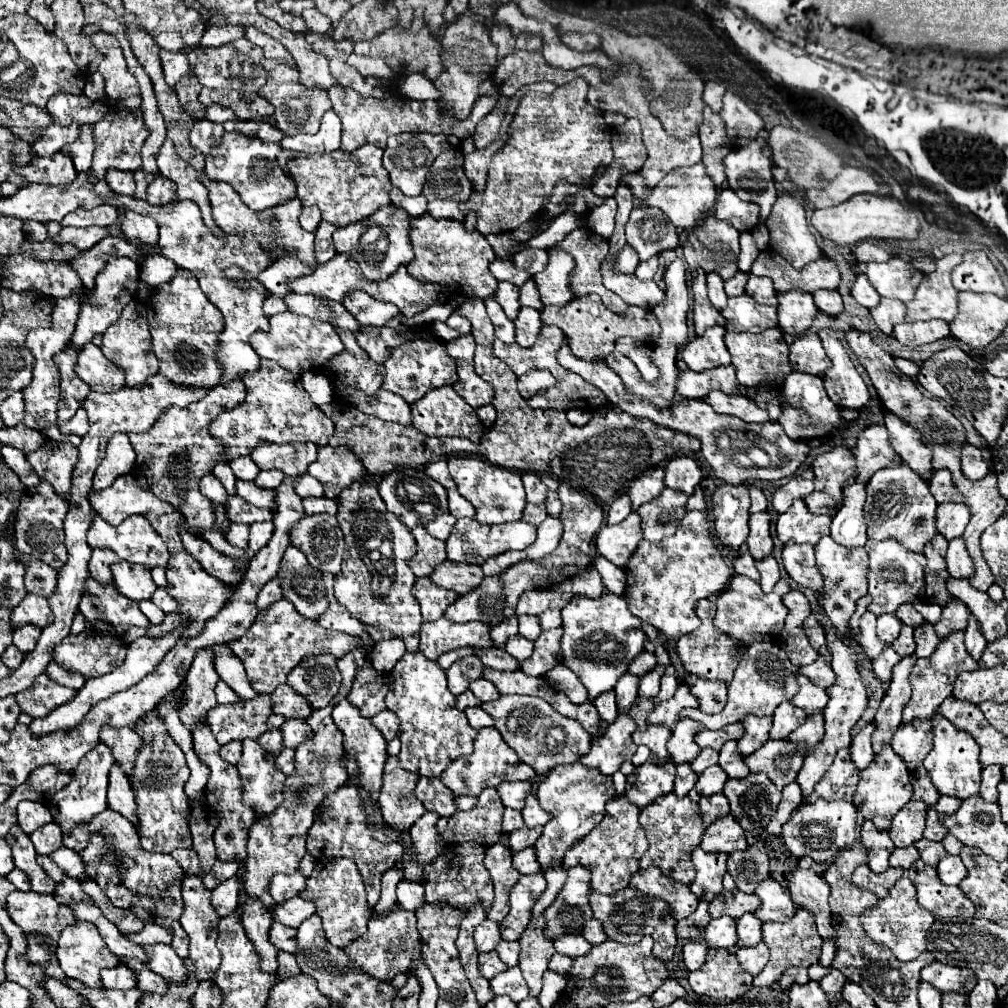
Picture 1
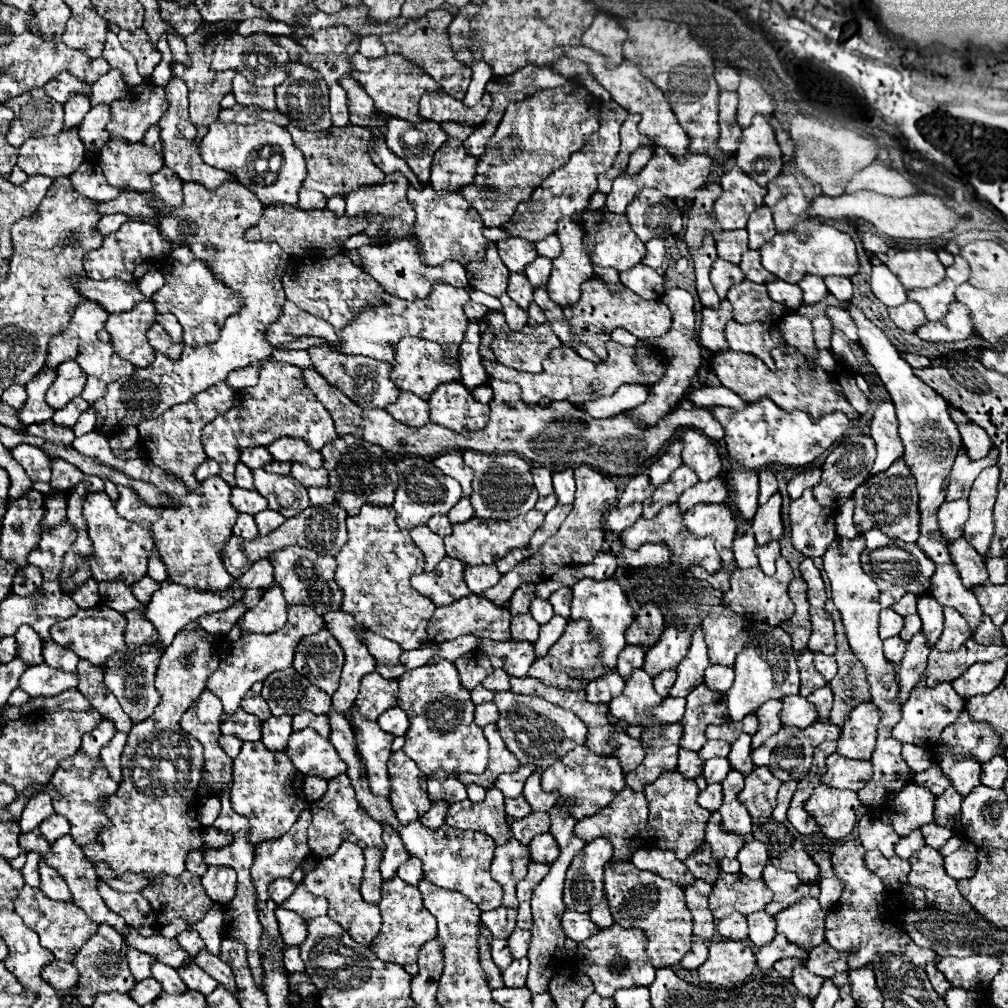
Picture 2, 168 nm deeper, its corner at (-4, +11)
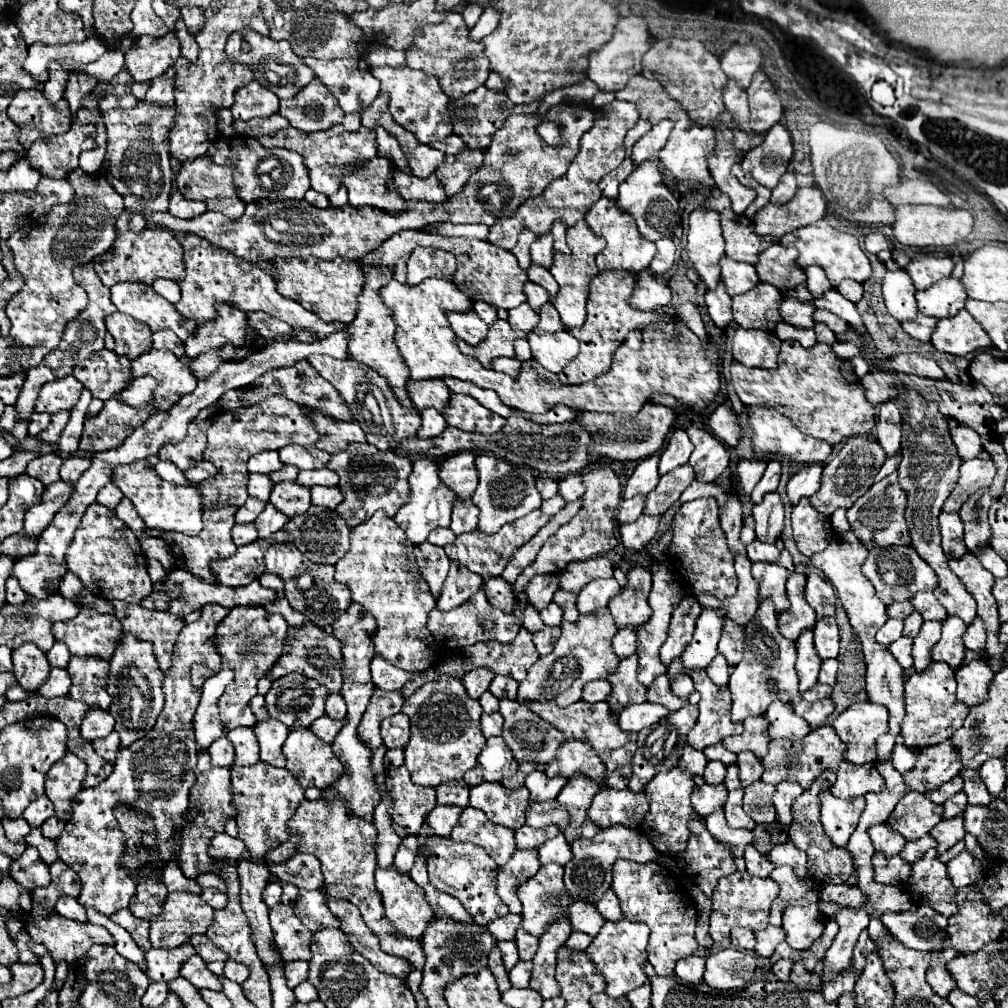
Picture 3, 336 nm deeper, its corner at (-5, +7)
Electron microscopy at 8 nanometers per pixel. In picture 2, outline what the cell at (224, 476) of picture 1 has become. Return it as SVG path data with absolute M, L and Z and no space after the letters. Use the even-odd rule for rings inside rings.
M238 462L238 468L236 468L236 482L240 488L254 488L254 480L252 480L252 470L248 466L244 466L242 462Z

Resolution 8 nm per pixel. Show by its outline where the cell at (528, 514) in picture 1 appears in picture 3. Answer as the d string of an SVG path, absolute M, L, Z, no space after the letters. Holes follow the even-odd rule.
M557 494L557 496L553 496L553 498L549 498L547 502L541 504L541 512L547 514L547 516L553 516L553 514L557 514L563 506L565 506L565 500Z

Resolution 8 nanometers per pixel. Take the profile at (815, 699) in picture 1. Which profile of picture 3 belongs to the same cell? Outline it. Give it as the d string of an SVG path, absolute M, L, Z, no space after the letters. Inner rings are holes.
M805 630L797 640L797 674L799 674L799 692L807 692L815 686L821 658L815 654L813 632Z

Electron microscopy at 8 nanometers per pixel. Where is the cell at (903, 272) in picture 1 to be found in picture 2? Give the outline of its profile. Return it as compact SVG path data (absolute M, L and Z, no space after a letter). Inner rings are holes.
M900 250L888 256L886 266L902 278L906 290L934 286L946 276L946 268L934 250Z

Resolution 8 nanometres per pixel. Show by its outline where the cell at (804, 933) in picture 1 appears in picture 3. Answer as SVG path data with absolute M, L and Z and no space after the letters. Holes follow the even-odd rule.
M817 904L811 906L791 906L783 912L783 930L787 934L787 944L795 950L811 948L813 940L823 934L827 916Z

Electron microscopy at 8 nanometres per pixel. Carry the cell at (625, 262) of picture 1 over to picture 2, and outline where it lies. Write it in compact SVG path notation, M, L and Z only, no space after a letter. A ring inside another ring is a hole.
M608 208L600 210L588 210L582 214L582 224L586 234L590 236L590 248L592 248L592 262L602 266L602 268L614 268L618 272L624 272L628 268L634 268L636 264L642 262L646 256L646 246L644 242L630 230L630 224L626 216L614 214Z

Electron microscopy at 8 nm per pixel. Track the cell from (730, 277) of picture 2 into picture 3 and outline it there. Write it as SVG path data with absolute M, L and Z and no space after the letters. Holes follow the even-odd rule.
M721 258L719 264L721 264L721 282L723 282L725 290L729 292L729 296L747 292L759 282L757 272L751 264L735 262L729 258Z

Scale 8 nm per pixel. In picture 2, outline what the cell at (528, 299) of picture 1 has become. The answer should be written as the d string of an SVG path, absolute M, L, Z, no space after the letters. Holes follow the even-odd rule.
M536 256L536 260L526 266L526 276L532 282L532 286L538 288L548 282L550 270L552 270L552 260L544 258L544 256Z

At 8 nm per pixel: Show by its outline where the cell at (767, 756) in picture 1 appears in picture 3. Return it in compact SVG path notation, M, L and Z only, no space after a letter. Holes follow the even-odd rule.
M821 726L801 740L771 740L769 752L761 760L765 766L761 780L767 784L779 784L783 780L793 780L793 782L799 782L807 790L811 786L811 782L825 768L837 770L841 760L843 760L843 742L839 740L839 736L835 734L835 730L831 726Z

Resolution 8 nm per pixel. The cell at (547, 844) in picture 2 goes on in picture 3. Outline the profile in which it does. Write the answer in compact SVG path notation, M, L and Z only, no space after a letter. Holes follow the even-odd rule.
M559 832L555 838L547 840L543 846L539 846L539 860L541 864L561 864L565 866L571 860L571 846L567 844L565 836Z

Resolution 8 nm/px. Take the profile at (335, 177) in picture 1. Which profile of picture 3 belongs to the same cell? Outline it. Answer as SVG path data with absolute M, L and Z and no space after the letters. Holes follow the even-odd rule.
M337 124L325 132L307 132L307 134L299 132L293 126L287 126L287 128L279 130L279 134L259 138L259 142L269 148L287 148L287 150L301 154L305 158L305 166L309 170L311 188L325 196L331 196L339 190L345 172L353 172L353 170L357 170L357 164L365 164L365 160L373 160L377 156L375 132L365 126L361 126L355 132L347 132L343 126Z

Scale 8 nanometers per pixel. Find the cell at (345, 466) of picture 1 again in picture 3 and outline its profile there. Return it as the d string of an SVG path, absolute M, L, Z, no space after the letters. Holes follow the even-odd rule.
M351 444L343 452L331 454L327 468L339 474L339 490L343 492L343 502L337 506L339 516L349 524L357 526L373 516L375 510L387 510L393 518L397 510L407 502L409 484L407 476L411 472L411 460L407 456L395 456L391 450L381 452L373 444Z

